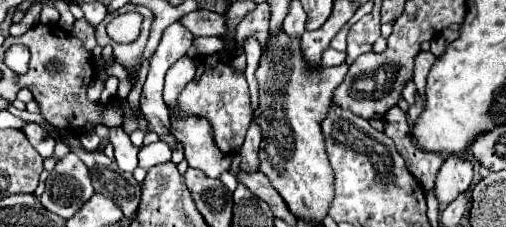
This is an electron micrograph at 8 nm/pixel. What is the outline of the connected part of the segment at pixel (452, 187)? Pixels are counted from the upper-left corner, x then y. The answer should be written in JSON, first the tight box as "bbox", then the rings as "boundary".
{"bbox":[436,155,474,207],"boundary":[[[448,155],[436,177],[436,195],[442,207],[466,191],[474,179],[474,165],[466,155]]]}

